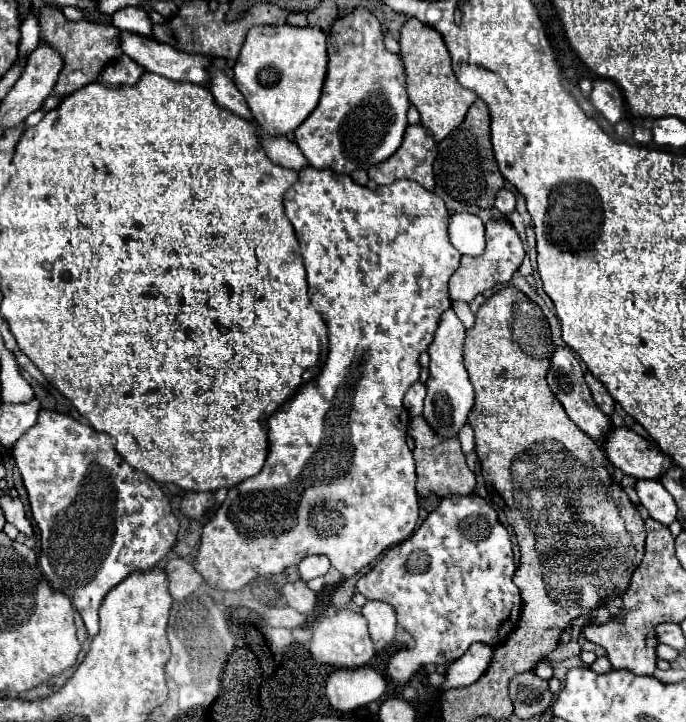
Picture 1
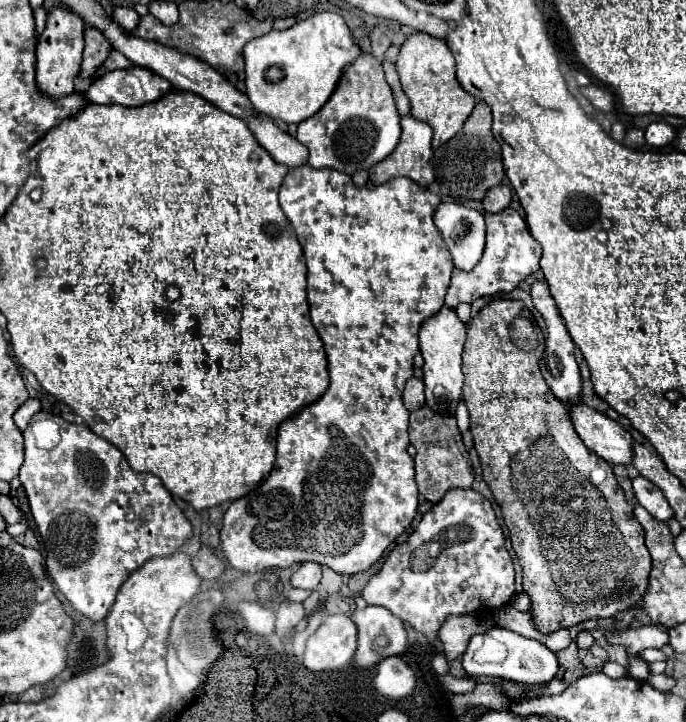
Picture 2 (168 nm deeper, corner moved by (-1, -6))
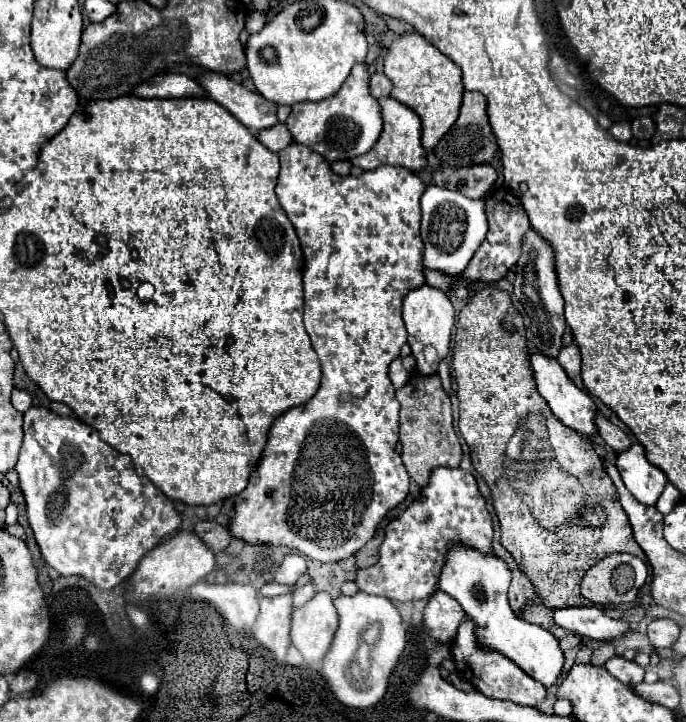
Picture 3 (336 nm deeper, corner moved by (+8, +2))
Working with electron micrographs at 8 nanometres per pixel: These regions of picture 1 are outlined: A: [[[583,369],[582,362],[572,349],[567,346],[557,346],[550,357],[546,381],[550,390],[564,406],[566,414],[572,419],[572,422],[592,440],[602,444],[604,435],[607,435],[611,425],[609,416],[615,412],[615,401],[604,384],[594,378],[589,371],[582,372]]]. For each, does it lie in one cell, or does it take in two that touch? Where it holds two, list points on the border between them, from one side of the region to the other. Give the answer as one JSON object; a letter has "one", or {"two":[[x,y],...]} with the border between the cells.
{"A":{"two":[[585,372],[583,378],[591,396],[599,408],[608,416]]}}

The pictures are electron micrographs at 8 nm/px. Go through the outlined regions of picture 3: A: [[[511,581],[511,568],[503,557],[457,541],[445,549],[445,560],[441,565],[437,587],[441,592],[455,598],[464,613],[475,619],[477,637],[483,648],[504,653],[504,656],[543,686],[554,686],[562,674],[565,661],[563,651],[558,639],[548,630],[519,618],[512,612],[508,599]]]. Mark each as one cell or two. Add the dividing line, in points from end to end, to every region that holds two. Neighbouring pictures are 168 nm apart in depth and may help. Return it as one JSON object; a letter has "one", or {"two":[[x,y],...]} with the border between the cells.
{"A":"one"}

